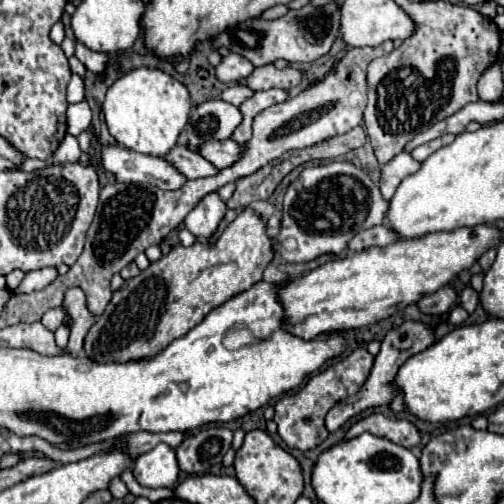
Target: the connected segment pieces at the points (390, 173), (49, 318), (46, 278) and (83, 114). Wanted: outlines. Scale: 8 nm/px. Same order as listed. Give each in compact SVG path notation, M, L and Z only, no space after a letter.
M402 151L394 159L390 159L384 167L380 167L380 183L378 183L378 189L380 189L382 197L388 201L394 195L398 183L404 177L416 173L418 169L420 169L420 163L414 161L408 151Z
M50 309L50 311L46 311L44 317L42 317L42 325L44 325L48 331L52 331L52 333L54 333L62 323L64 323L64 313L62 313L62 309Z
M54 267L48 269L36 269L32 273L28 273L24 277L24 281L20 283L20 287L14 293L32 293L32 291L40 291L44 287L48 287L54 279L58 277L58 271Z
M86 101L74 103L68 107L68 133L78 137L82 131L86 131L92 123L92 113Z

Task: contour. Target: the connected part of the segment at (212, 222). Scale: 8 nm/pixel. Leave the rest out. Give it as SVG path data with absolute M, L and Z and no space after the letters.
M208 193L184 219L184 225L186 229L194 235L194 237L210 237L222 217L226 213L226 203L218 197L218 193Z

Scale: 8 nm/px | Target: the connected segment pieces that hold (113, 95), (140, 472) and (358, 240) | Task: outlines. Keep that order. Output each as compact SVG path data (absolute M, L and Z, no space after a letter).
M136 67L116 79L108 87L102 103L112 137L132 151L156 157L164 157L176 145L180 131L188 123L190 107L190 93L184 83L162 69L148 67Z
M160 443L152 451L140 455L132 467L136 481L144 487L174 487L178 481L178 461L172 447Z
M376 225L372 229L366 229L358 235L354 235L354 239L348 243L348 249L354 251L364 251L370 247L384 247L394 243L398 237L392 233L392 229L388 225Z

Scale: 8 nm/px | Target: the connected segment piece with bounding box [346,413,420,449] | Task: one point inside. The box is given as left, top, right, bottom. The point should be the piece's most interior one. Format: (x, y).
(399, 431)

